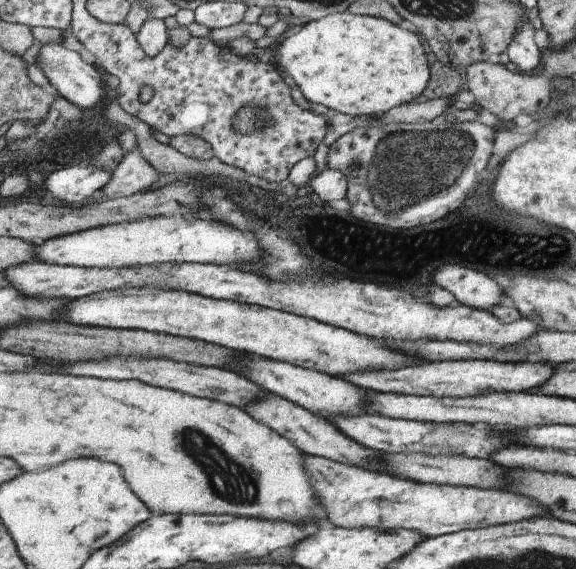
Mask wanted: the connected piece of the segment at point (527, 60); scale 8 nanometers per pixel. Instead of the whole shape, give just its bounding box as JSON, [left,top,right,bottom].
[506,21,541,73]

